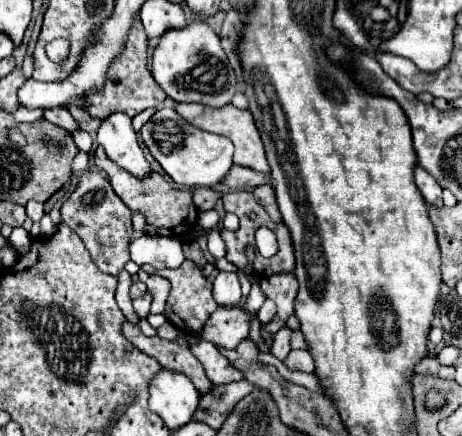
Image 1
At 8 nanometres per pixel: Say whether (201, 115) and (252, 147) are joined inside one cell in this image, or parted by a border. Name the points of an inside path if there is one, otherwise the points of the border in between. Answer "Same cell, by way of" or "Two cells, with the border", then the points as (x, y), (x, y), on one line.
Same cell, by way of (228, 126)

